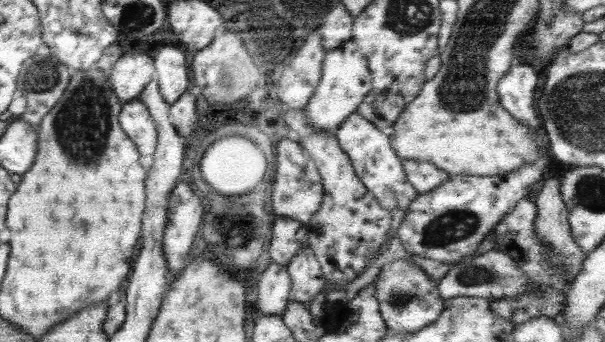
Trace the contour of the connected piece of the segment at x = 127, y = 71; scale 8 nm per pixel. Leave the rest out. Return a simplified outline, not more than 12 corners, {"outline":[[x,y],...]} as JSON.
{"outline":[[153,53],[122,54],[108,85],[122,104],[157,79]]}

